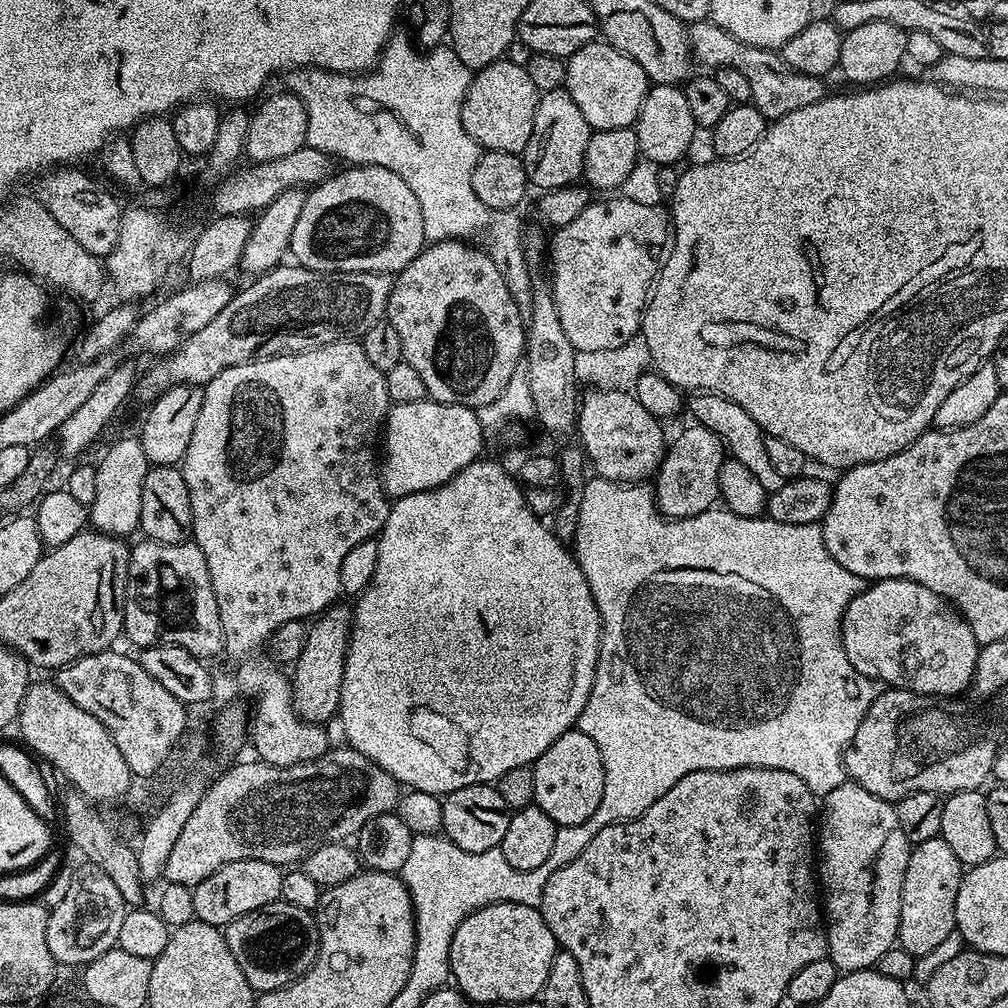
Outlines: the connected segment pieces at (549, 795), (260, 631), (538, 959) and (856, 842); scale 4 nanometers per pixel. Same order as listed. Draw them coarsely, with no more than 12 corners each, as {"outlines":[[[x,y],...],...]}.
{"outlines":[[[579,730],[537,758],[535,807],[557,826],[598,810],[602,754]],[[359,339],[230,366],[182,461],[224,652],[386,522]],[[495,903],[453,930],[473,1005],[543,993],[557,951],[539,908]],[[845,782],[818,812],[827,959],[900,935],[910,845],[895,803]]]}

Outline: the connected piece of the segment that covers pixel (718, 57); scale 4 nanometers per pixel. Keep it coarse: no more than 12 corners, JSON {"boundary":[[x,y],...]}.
{"boundary":[[711,18],[688,28],[697,65],[734,66],[765,121],[823,100],[825,81]]}

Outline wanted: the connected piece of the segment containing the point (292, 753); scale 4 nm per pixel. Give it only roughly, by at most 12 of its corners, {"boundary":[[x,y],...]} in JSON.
{"boundary":[[271,659],[244,660],[236,684],[256,692],[246,729],[276,768],[330,747],[325,729],[292,705],[289,673]]}

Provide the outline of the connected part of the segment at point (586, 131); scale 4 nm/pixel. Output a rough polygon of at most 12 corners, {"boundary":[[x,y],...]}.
{"boundary":[[567,88],[541,92],[529,185],[575,185],[593,131]]}

